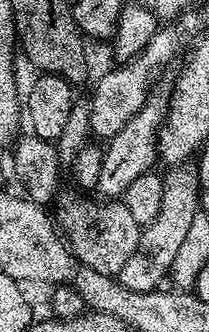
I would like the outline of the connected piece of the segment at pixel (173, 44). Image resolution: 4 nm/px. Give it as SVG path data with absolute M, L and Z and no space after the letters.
M158 27L155 38L134 60L118 63L117 68L105 72L97 80L93 88L93 96L89 100L89 117L91 118L90 133L94 137L108 138L123 130L131 117L145 105L151 95L149 83L153 80L153 68L165 68L181 52L185 44L185 32L181 28Z

